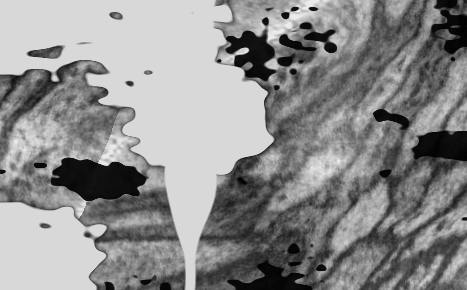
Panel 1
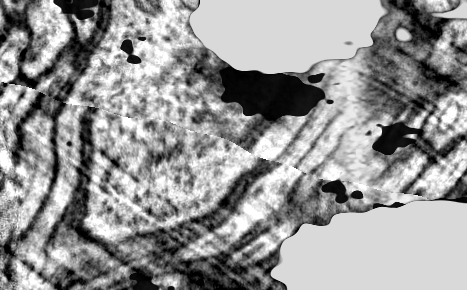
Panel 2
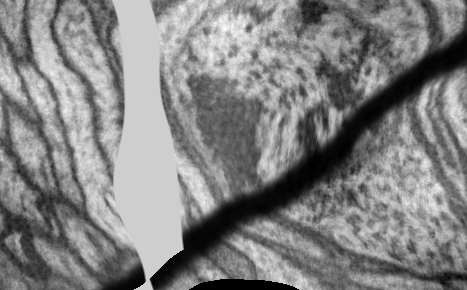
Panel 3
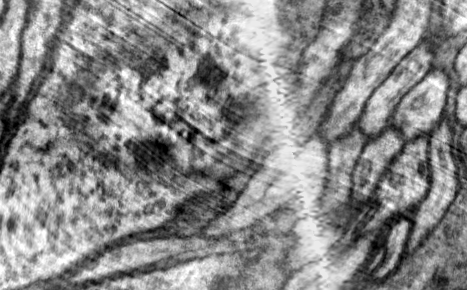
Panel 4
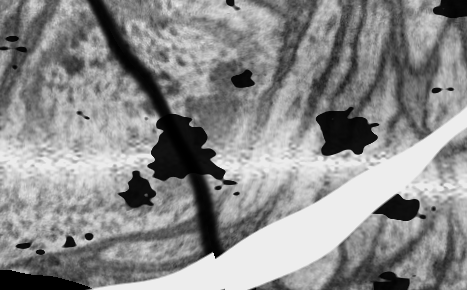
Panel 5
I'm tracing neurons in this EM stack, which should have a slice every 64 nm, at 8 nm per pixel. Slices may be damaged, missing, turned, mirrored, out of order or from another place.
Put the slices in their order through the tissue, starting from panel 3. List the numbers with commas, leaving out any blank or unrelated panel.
3, 5, 4, 1, 2

